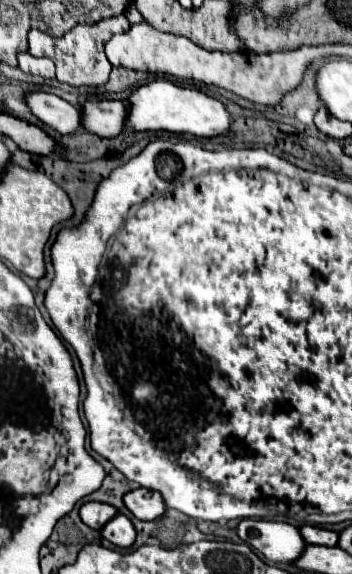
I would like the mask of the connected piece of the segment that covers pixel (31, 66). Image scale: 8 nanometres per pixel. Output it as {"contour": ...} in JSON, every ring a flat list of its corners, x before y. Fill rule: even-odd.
{"contour":[[20,53,18,67,28,75,54,79,54,63,48,57,32,57,30,53]]}

